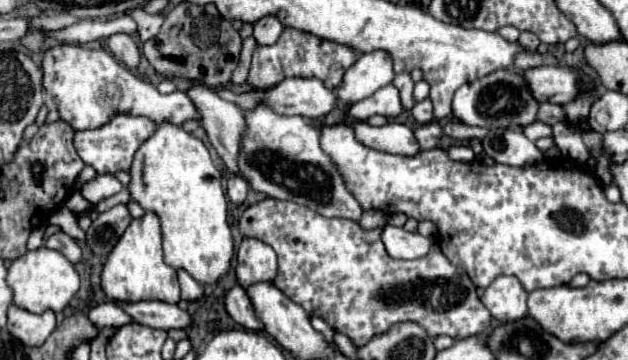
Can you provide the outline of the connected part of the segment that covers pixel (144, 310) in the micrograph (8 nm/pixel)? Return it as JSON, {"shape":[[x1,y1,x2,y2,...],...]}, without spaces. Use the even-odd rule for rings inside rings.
{"shape":[[150,300,150,302,136,302,136,304,124,304,124,302,116,302,118,306,122,306,138,324,148,326,148,328,156,328,156,330,172,330,172,328,188,328,194,324,194,318,178,308,176,304,166,304,166,302,158,302,158,300]]}

